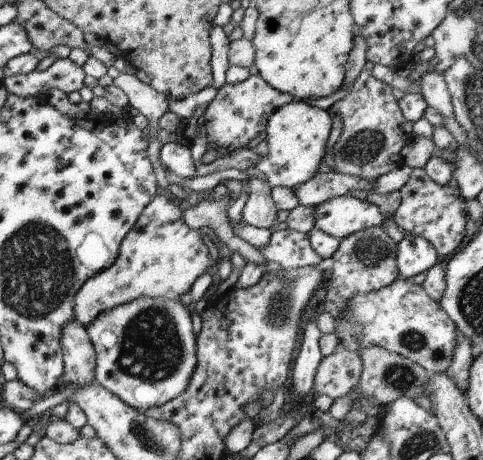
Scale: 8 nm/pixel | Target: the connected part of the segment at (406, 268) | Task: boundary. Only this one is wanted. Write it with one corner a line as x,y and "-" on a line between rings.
405,235
398,245
398,268
403,279
426,272
439,261
434,246
423,237

